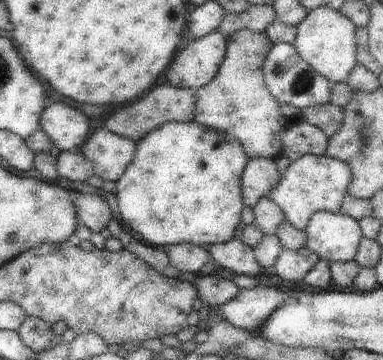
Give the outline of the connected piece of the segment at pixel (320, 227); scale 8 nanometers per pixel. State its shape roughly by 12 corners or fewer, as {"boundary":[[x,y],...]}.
{"boundary":[[316,212],[305,247],[327,262],[354,259],[359,220]]}

